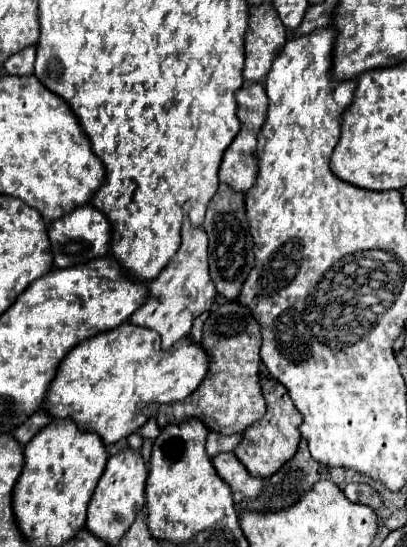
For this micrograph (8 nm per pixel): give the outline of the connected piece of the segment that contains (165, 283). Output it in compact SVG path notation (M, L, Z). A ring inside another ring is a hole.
M185 216L181 236L183 236L181 248L165 266L165 270L149 286L149 292L151 292L149 302L145 302L145 306L141 306L141 310L137 310L133 318L129 318L129 322L137 326L157 330L161 334L161 346L165 346L165 350L171 348L179 338L189 334L193 320L201 316L205 310L209 310L217 296L215 284L209 276L209 254L207 254L209 236L205 228L193 226L189 222L189 216Z

